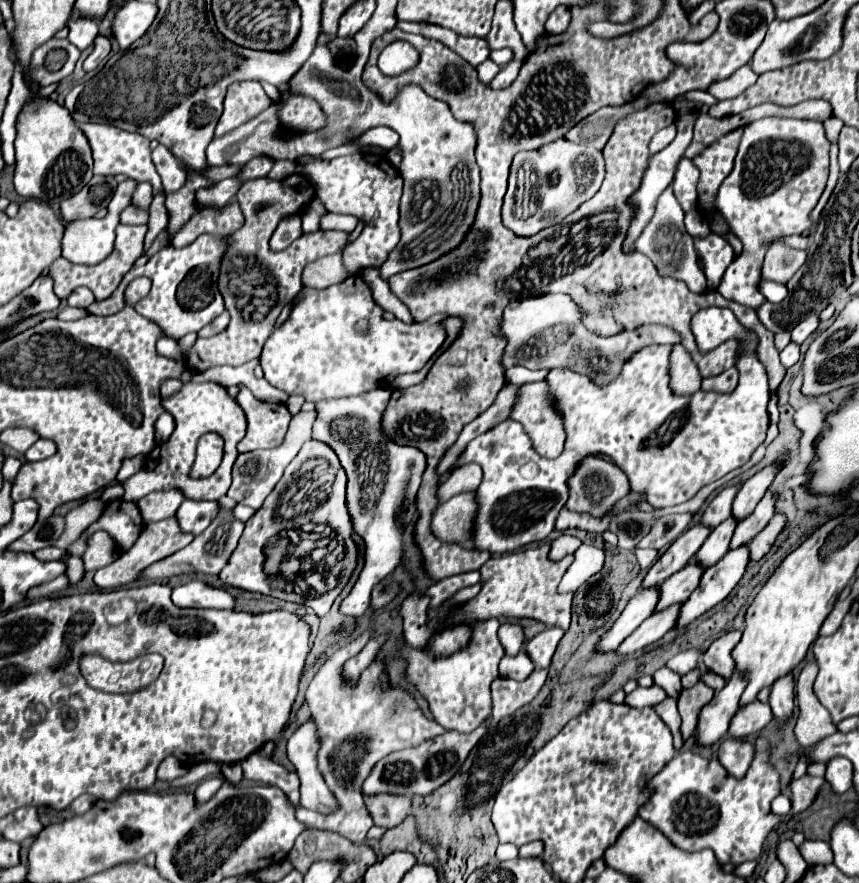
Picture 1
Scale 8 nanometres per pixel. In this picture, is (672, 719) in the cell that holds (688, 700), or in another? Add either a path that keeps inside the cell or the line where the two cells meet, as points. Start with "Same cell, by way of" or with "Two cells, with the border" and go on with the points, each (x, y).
Two cells, with the border (677, 699), (677, 710), (679, 710), (679, 716), (681, 716), (680, 733), (684, 741)

